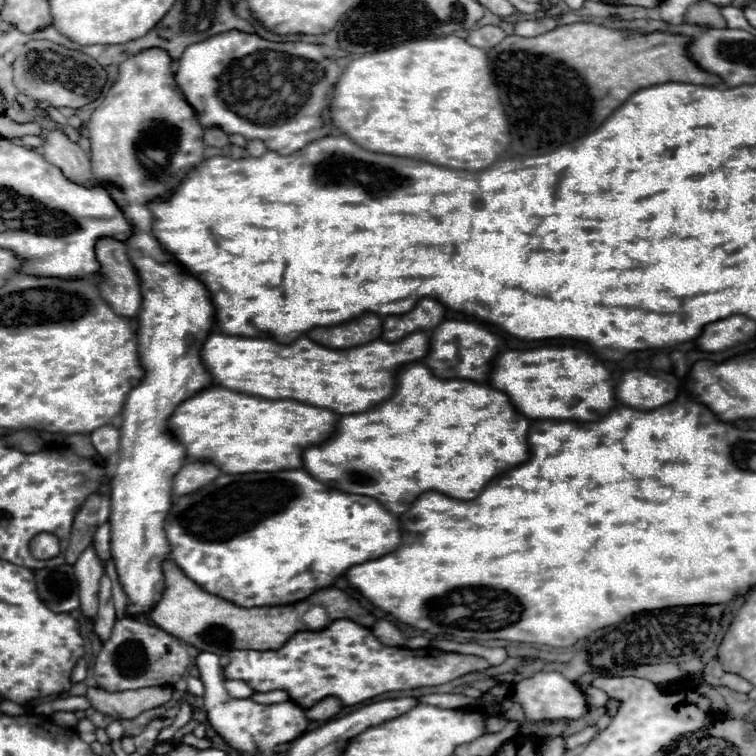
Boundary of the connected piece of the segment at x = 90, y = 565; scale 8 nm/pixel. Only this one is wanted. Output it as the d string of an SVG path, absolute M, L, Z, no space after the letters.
M88 547L78 557L78 561L74 563L74 573L80 587L80 609L84 617L94 621L98 611L98 581L104 573L104 567L92 547Z

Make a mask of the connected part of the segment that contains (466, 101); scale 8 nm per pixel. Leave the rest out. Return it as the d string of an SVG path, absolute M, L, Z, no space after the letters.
M458 35L440 39L414 39L398 47L352 59L344 69L332 99L332 121L354 143L368 151L408 155L440 167L482 171L510 147L508 115L488 67L488 53Z

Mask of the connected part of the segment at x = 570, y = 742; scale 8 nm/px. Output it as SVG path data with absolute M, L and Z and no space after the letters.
M588 727L588 729L584 729L584 731L576 733L576 735L566 737L564 747L566 747L566 749L574 749L574 747L578 747L578 745L584 745L584 743L588 743L596 733L598 733L598 729L596 729L596 727Z

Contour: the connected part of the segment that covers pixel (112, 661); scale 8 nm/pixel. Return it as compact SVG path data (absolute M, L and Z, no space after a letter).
M124 617L114 623L110 639L102 645L102 651L96 657L94 677L100 689L114 693L152 685L174 685L182 679L188 665L190 657L176 637L156 625L138 621L138 617Z

